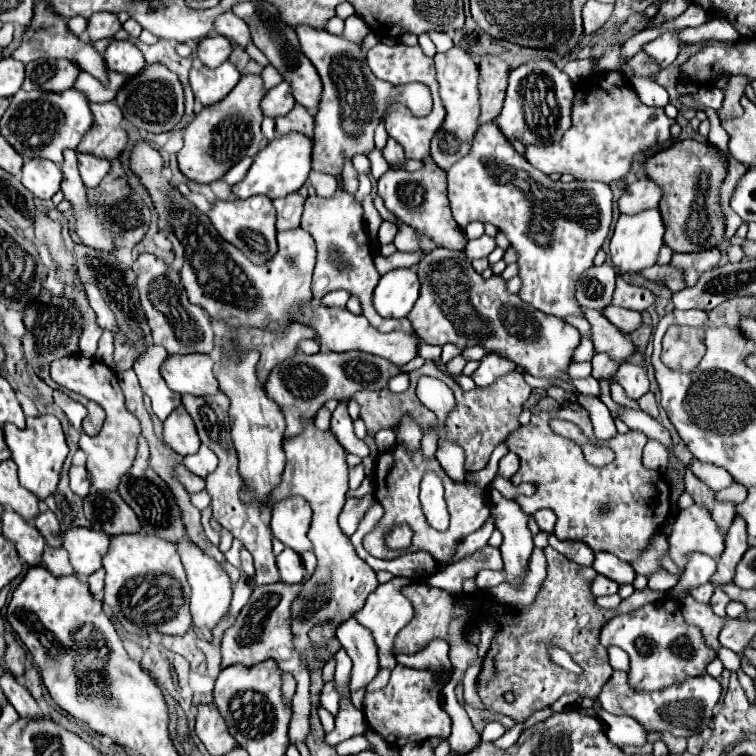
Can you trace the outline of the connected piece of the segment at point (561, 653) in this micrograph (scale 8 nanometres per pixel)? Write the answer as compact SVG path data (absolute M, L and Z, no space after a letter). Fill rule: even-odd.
M548 646L548 653L554 663L578 675L582 673L581 667L573 661L565 650L558 648L558 646Z

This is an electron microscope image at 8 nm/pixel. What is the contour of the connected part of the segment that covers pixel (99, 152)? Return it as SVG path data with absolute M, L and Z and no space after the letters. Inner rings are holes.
M114 102L90 104L94 126L78 144L78 152L92 154L104 160L116 160L128 146L128 134L122 128L122 112Z

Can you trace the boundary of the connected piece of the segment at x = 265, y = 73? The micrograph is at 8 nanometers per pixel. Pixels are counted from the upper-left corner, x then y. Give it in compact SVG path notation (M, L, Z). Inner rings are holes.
M270 64L262 70L262 80L264 80L264 86L266 86L266 90L270 90L270 88L274 88L274 86L278 86L280 82L282 82L282 74L276 70L276 68L272 68Z

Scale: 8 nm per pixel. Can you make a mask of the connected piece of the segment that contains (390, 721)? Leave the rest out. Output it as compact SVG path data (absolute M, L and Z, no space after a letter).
M396 666L392 670L390 682L378 692L368 692L364 698L364 714L370 728L380 734L392 746L402 742L422 742L434 736L450 736L450 716L442 708L442 688L446 680L432 670L416 670L406 666Z

